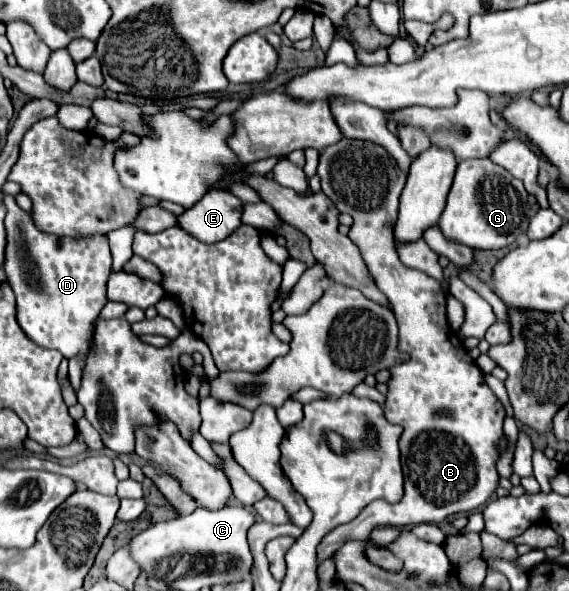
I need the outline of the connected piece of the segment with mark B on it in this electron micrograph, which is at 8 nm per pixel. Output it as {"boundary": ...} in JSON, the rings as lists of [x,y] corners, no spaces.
{"boundary":[[[342,138],[340,142],[324,148],[320,152],[318,176],[322,178],[322,192],[336,204],[340,212],[346,212],[354,218],[350,228],[350,240],[360,248],[368,270],[372,272],[378,288],[388,296],[398,326],[400,326],[400,342],[398,350],[408,354],[406,362],[400,362],[390,368],[388,380],[388,394],[384,404],[386,420],[392,424],[404,426],[404,434],[400,438],[400,454],[402,454],[402,470],[404,470],[404,498],[398,504],[388,504],[384,500],[370,502],[352,522],[336,526],[330,530],[318,550],[318,562],[330,558],[344,542],[348,540],[366,540],[370,530],[376,526],[414,526],[422,522],[442,522],[450,514],[470,512],[468,508],[476,510],[478,506],[486,504],[492,492],[498,488],[500,474],[496,470],[496,462],[500,458],[498,440],[502,438],[502,422],[506,418],[504,404],[494,396],[494,392],[484,382],[484,372],[478,364],[468,356],[466,348],[458,340],[456,332],[448,326],[446,320],[446,298],[440,284],[430,278],[428,274],[408,268],[400,262],[394,238],[392,238],[392,222],[396,222],[398,214],[398,200],[402,188],[406,184],[406,174],[396,166],[394,158],[378,144],[364,142],[364,140],[348,140]]]}

